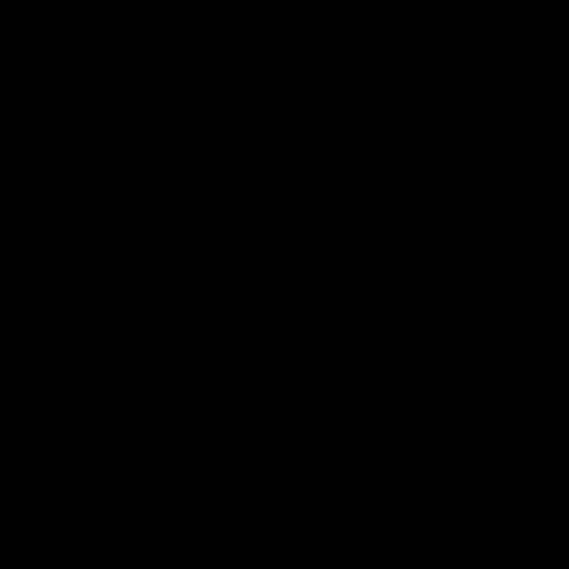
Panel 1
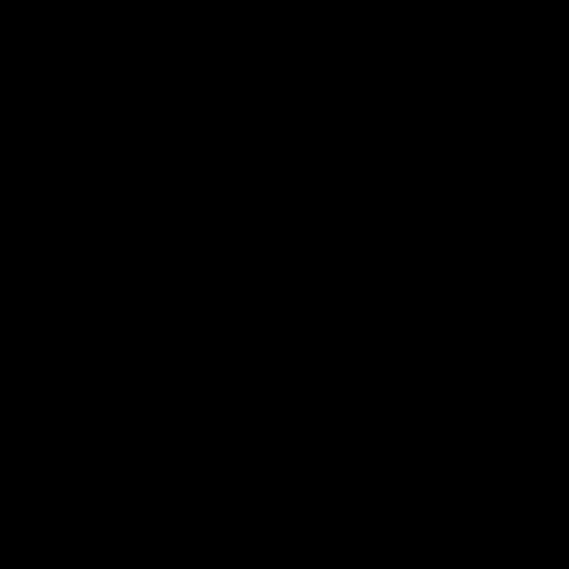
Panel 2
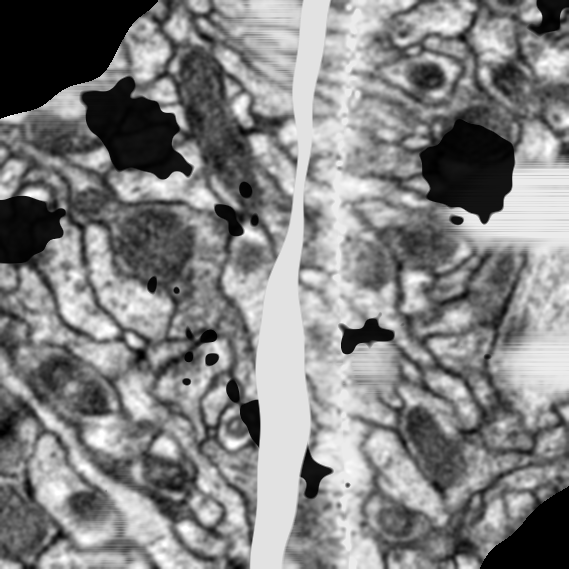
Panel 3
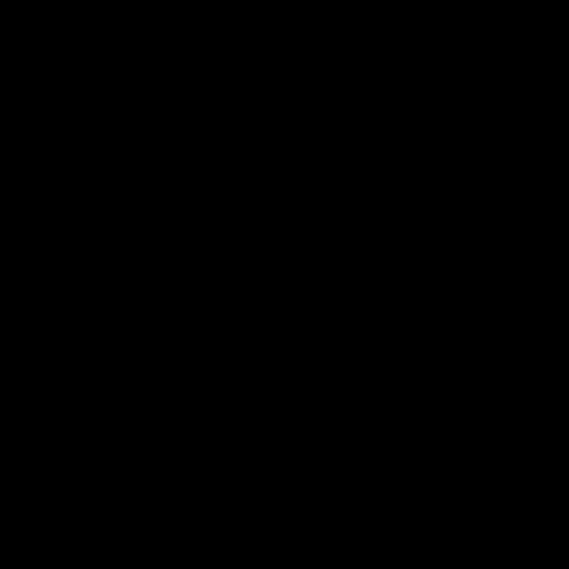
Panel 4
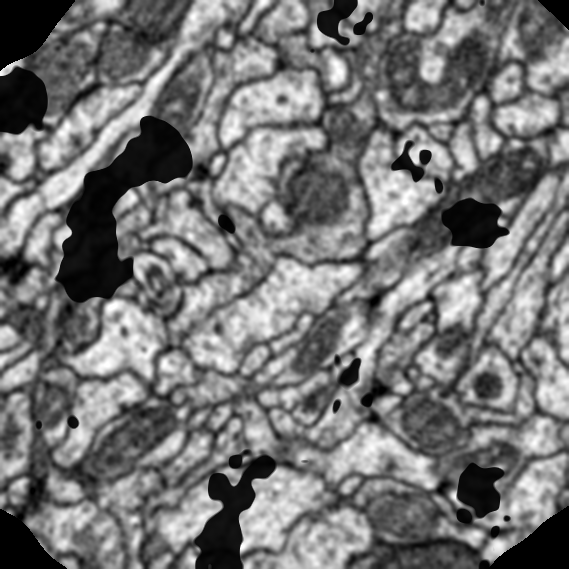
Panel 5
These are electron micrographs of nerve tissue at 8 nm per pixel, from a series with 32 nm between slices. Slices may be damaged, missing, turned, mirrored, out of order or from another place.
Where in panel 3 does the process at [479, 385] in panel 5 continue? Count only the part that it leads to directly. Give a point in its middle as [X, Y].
[430, 77]

